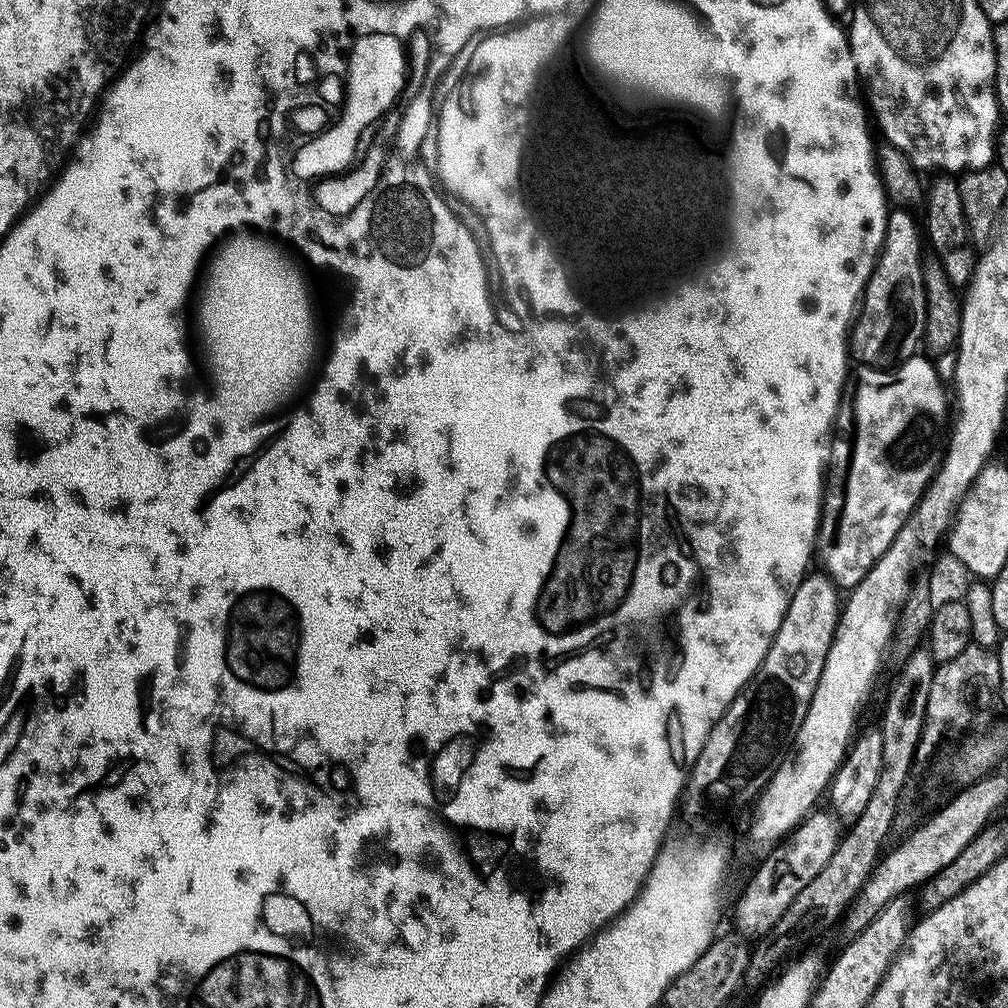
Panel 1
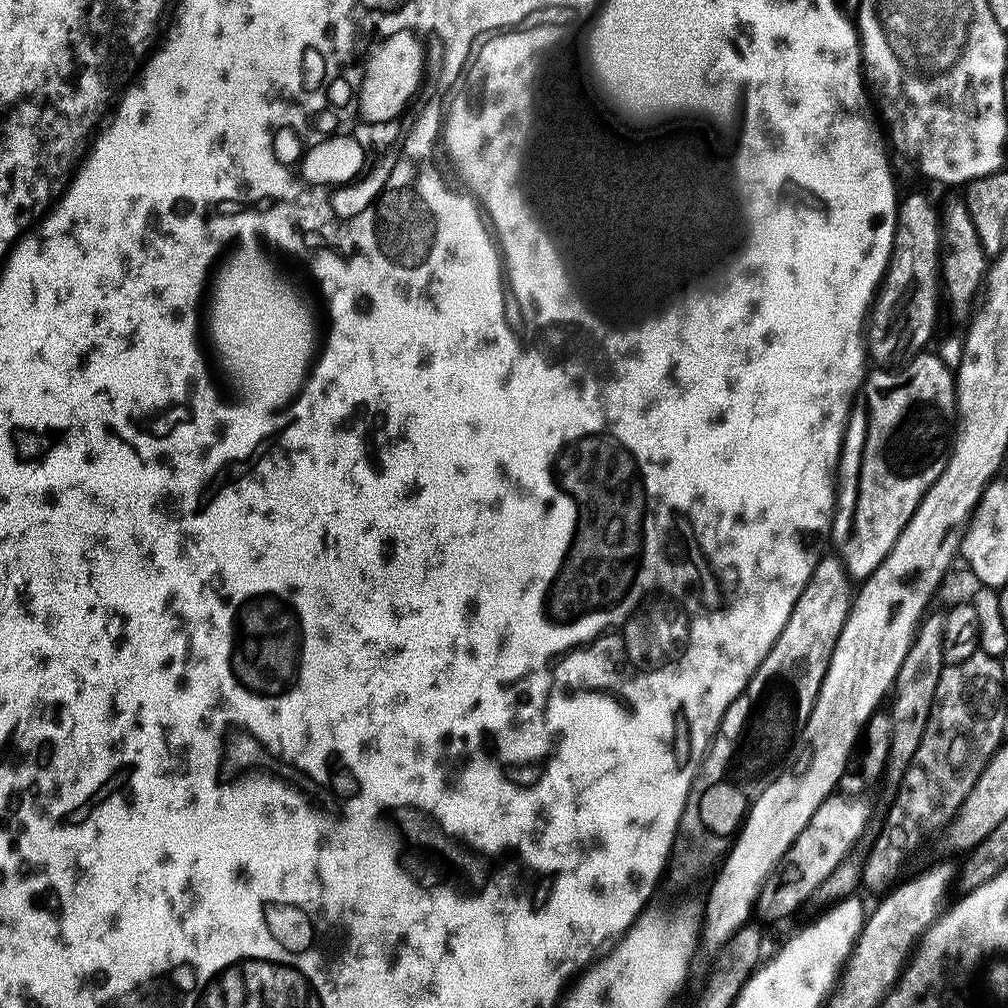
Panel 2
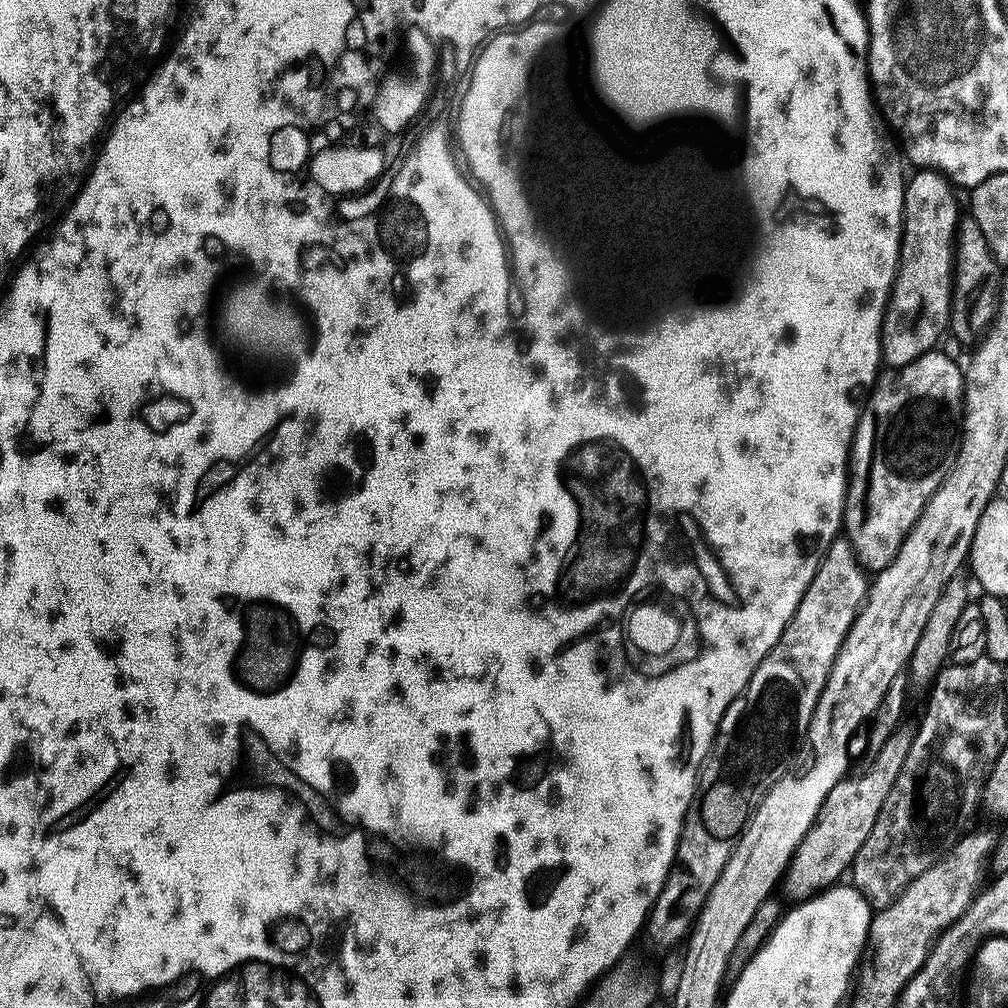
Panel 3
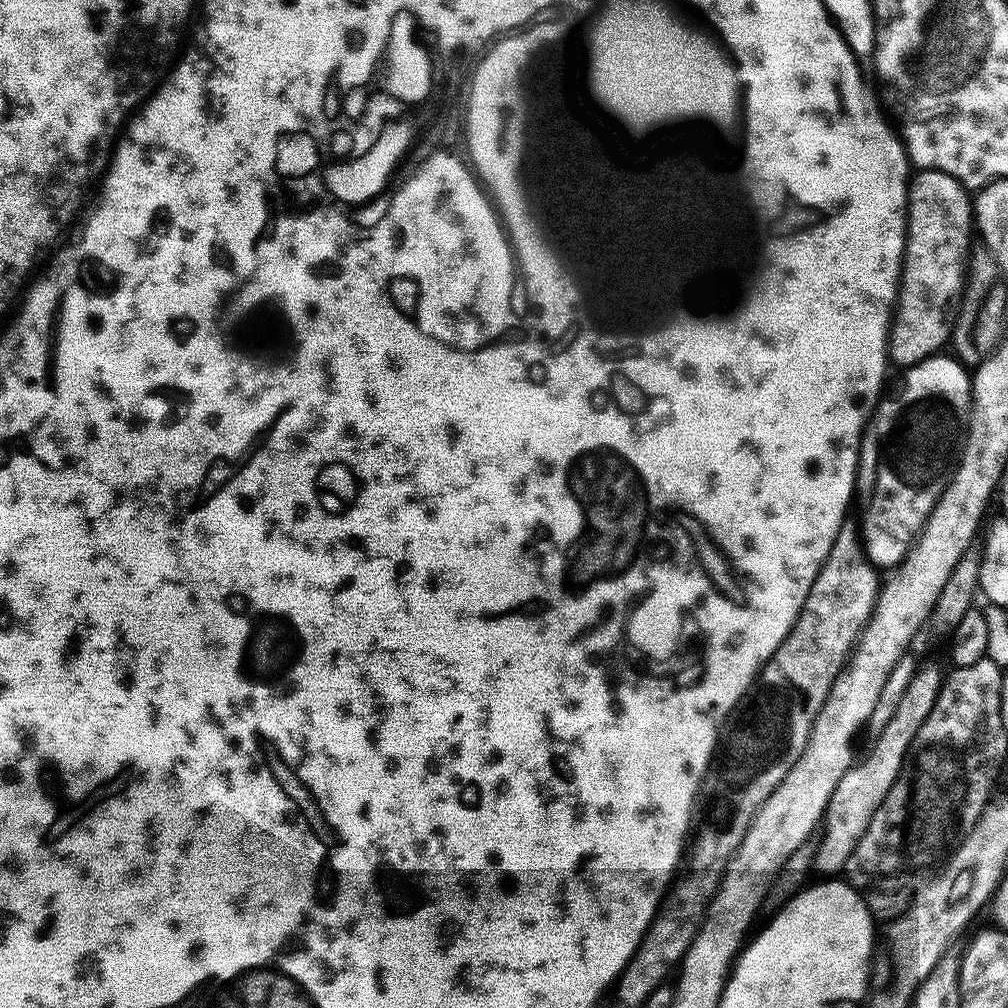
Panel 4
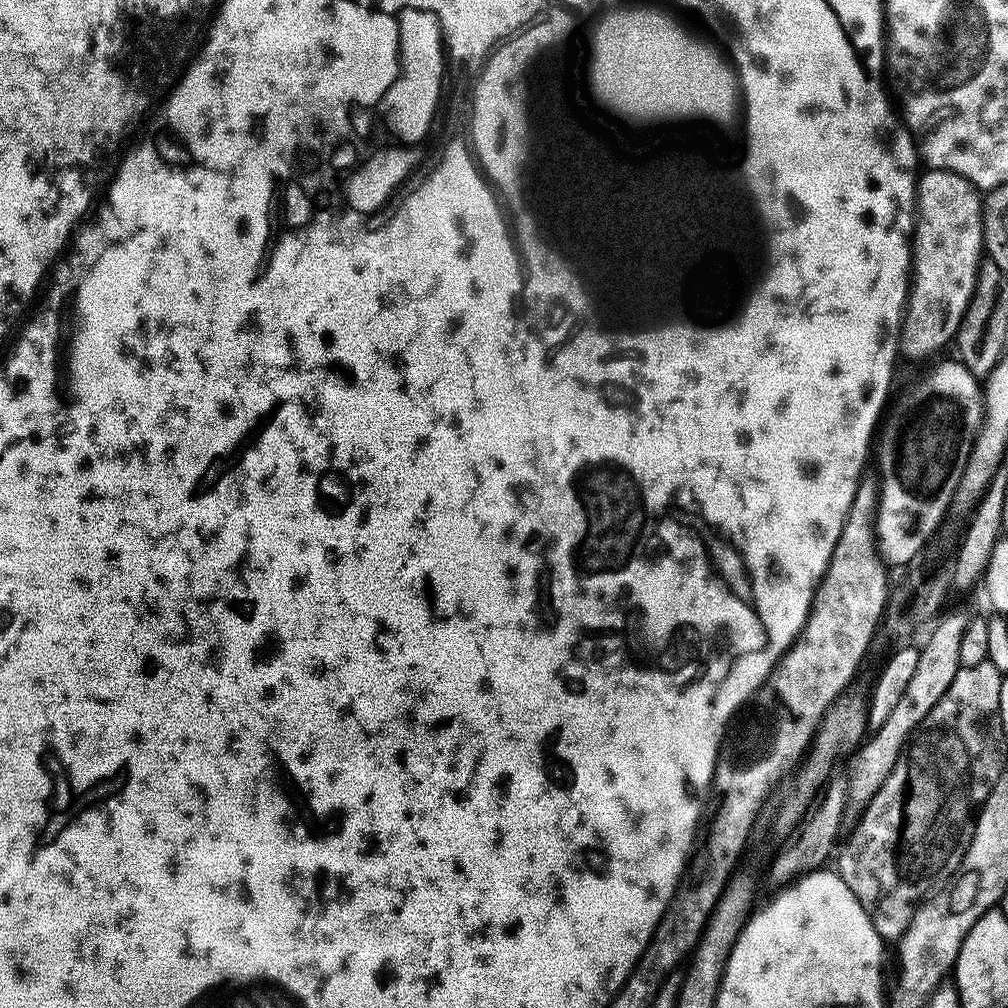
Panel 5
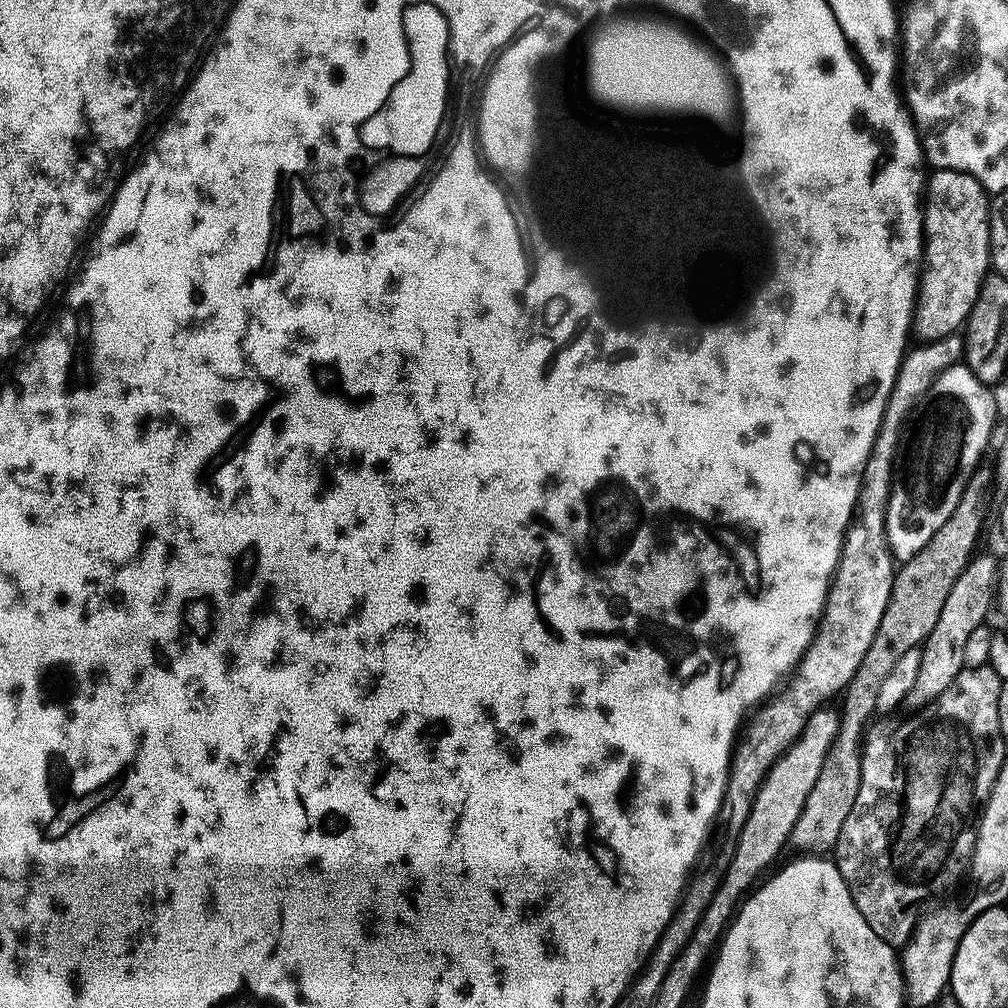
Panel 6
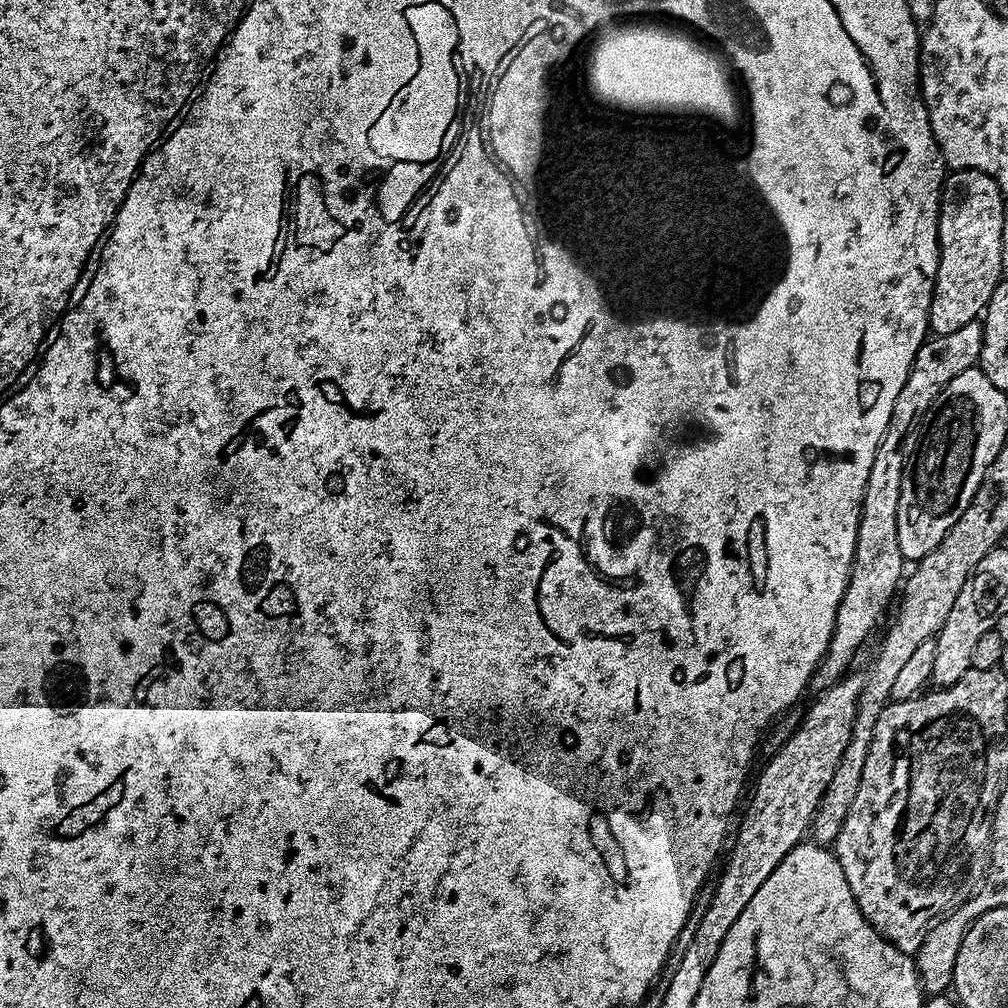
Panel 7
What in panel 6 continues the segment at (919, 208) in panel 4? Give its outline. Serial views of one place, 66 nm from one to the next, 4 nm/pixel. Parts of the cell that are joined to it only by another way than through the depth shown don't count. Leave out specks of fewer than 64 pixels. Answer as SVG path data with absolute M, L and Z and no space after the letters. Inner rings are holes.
M949 168L933 171L926 180L926 195L922 200L924 214L924 254L922 271L918 281L916 306L912 317L912 328L921 341L941 340L955 336L963 329L970 310L978 298L978 290L984 277L990 271L990 207L989 193L976 179L965 172L955 172Z

